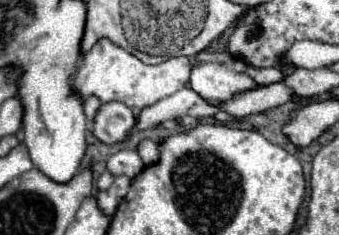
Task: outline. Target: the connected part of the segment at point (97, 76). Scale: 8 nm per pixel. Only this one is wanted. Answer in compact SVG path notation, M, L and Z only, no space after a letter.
M100 38L84 54L84 60L80 62L80 66L74 74L74 86L82 98L88 98L94 94L100 98L100 102L118 100L118 102L124 102L128 108L140 110L144 106L150 106L166 96L174 94L176 90L184 88L188 84L190 72L192 72L192 64L190 64L190 58L186 58L186 56L176 56L162 64L148 66L148 64L142 64L136 56L132 56L124 48L110 42L108 38Z

